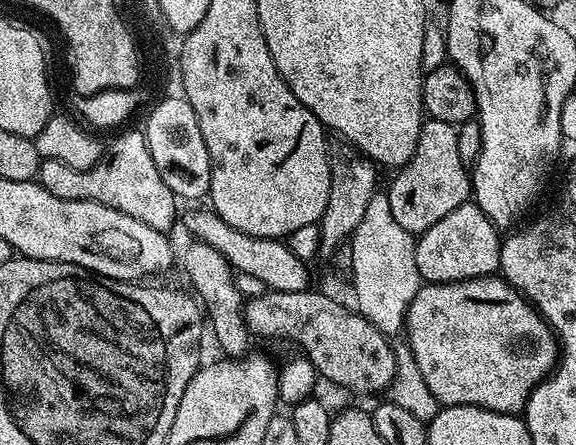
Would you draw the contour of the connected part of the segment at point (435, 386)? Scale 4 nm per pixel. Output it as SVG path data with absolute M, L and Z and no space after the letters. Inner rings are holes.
M497 274L451 284L422 283L406 310L403 336L407 338L427 389L441 406L458 404L492 412L524 413L529 395L556 368L559 359L559 341L549 323Z

